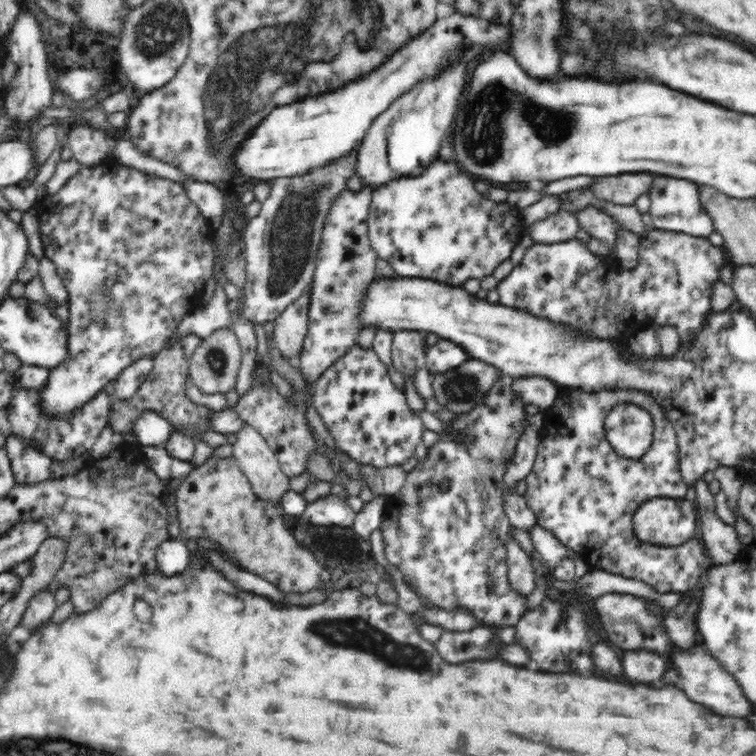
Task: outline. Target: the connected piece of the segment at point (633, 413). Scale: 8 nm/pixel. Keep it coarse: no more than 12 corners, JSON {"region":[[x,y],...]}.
{"region":[[632,403],[609,411],[606,435],[620,455],[639,458],[653,421]]}

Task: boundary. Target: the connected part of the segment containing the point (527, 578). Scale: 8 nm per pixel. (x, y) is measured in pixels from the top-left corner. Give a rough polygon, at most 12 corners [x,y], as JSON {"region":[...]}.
{"region":[[506,543],[506,585],[526,599],[536,590],[531,558]]}

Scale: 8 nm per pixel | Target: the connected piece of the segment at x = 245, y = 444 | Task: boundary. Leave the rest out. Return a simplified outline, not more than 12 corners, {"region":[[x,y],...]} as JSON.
{"region":[[242,421],[232,458],[258,497],[278,503],[289,491],[266,438]]}

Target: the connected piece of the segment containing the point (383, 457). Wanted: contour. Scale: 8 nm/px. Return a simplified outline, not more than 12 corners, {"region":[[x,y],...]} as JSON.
{"region":[[373,348],[314,381],[337,451],[408,470],[426,430]]}

